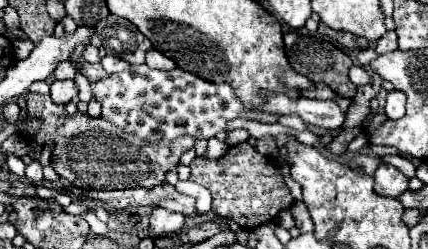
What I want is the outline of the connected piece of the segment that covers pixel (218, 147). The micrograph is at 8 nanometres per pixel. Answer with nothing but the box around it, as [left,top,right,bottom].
[202,138,228,160]

